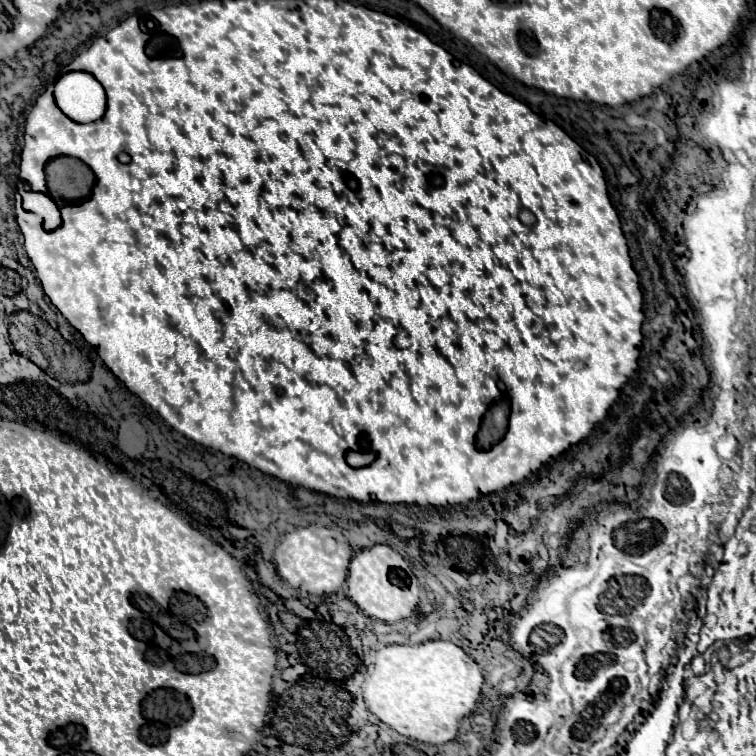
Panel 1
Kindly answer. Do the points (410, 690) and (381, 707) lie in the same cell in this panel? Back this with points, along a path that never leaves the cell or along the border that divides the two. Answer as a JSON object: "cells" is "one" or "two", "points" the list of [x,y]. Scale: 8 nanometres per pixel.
{"cells":"one","points":[[395,695]]}

